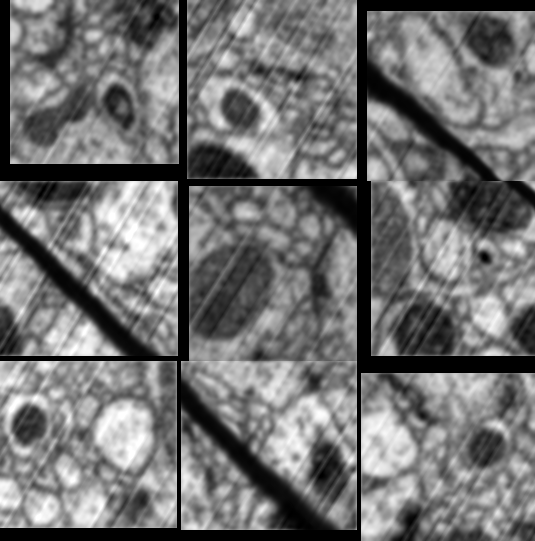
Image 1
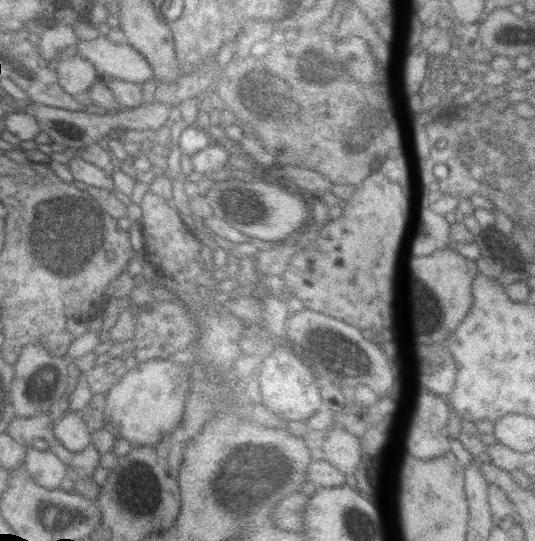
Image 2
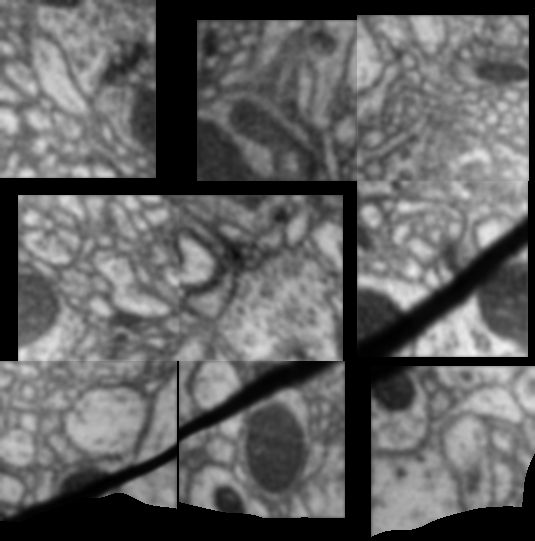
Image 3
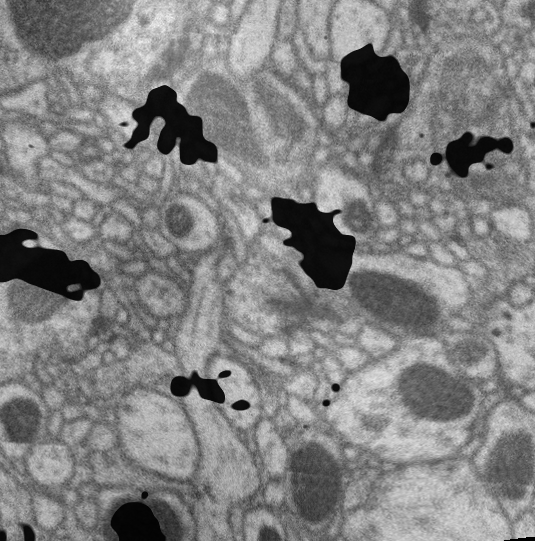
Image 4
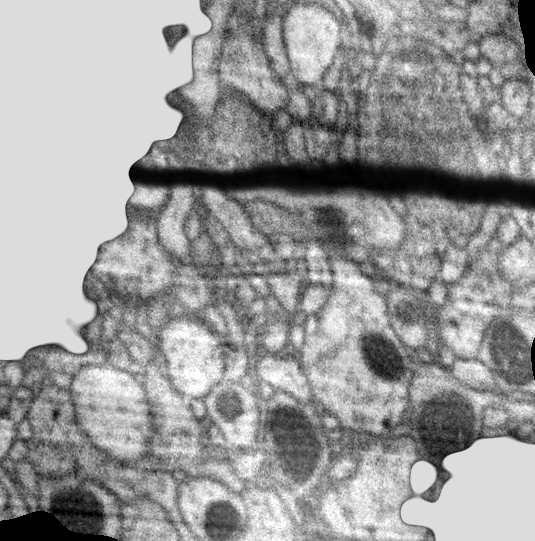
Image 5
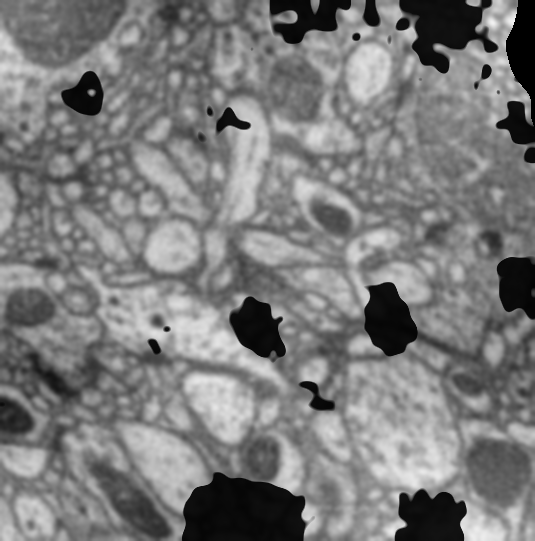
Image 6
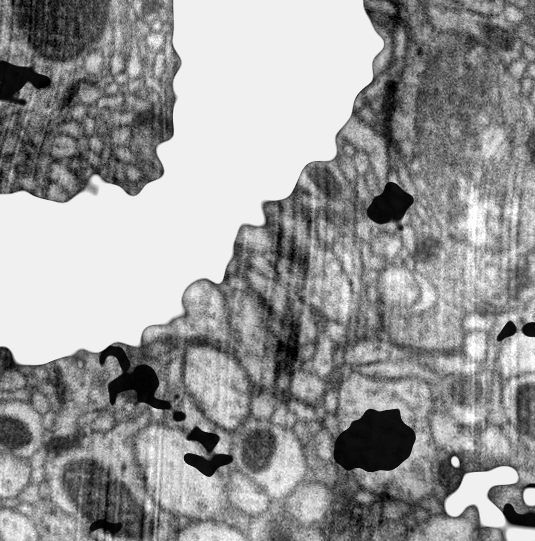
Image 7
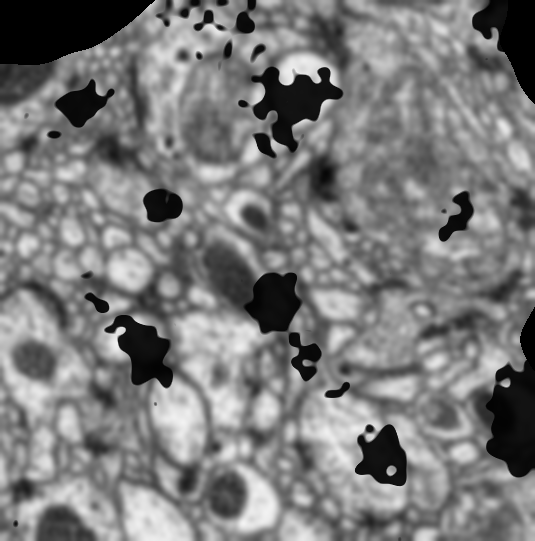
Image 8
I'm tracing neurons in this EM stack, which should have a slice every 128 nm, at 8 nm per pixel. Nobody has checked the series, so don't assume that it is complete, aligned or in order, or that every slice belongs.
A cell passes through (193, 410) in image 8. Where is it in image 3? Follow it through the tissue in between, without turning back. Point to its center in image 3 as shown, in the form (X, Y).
(218, 390)

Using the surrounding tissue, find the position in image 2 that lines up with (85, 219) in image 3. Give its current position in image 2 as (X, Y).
(134, 159)

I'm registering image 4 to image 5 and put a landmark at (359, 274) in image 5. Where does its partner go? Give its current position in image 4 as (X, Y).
(415, 329)

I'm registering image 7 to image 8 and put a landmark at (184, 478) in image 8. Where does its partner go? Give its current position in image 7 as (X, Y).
(218, 425)

